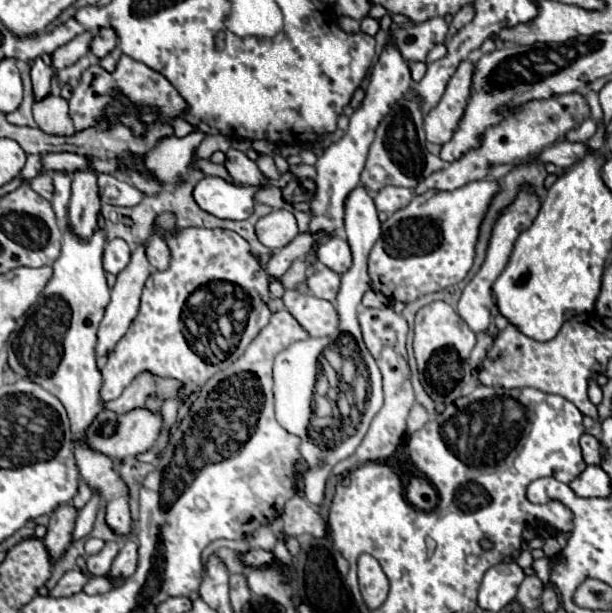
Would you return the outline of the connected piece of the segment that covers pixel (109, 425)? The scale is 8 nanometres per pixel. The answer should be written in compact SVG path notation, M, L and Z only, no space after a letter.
M145 407L137 411L129 411L129 415L117 415L113 411L103 409L87 427L85 441L87 441L87 447L93 451L99 451L113 459L125 459L151 449L151 445L159 435L159 427L161 427L161 415L153 415L151 411L145 411Z

